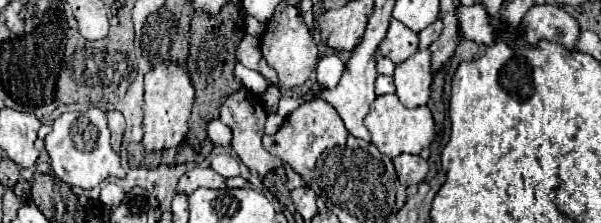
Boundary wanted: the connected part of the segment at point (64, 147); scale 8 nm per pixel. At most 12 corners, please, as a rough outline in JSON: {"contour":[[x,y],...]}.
{"contour":[[100,108],[64,112],[44,138],[52,172],[94,188],[124,178]]}

